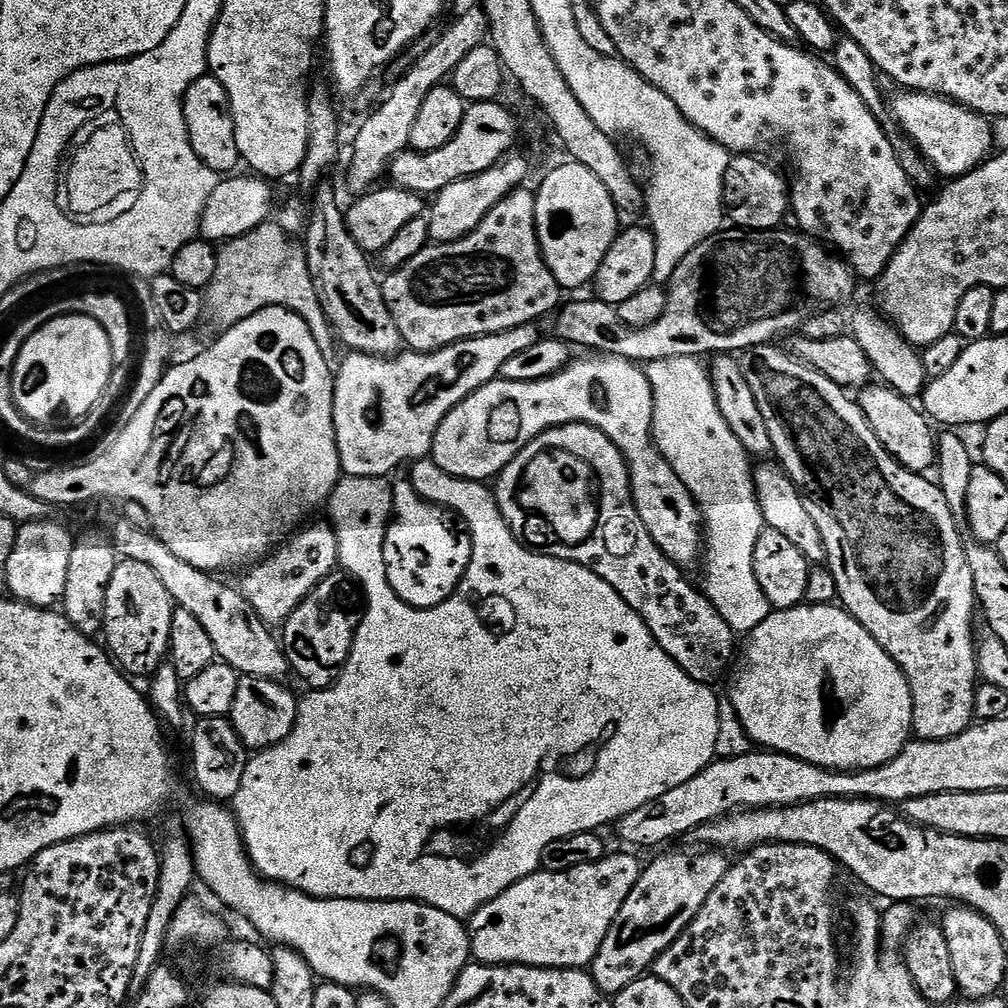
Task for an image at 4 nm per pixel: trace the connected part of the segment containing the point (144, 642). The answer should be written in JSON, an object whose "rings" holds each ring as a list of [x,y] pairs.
{"rings":[[[121,559],[106,590],[106,618],[102,640],[113,661],[129,677],[151,678],[170,656],[170,626],[174,605],[158,574],[142,562]]]}

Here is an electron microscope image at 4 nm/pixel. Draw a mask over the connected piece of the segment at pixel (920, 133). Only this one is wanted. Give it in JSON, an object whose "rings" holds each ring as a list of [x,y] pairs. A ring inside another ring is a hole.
{"rings":[[[904,90],[899,94],[901,96],[896,101],[891,101],[890,111],[900,129],[928,159],[937,177],[964,176],[989,159],[994,148],[993,121],[989,117],[972,112],[966,106],[956,104],[945,96],[931,96],[929,92],[911,90]]]}

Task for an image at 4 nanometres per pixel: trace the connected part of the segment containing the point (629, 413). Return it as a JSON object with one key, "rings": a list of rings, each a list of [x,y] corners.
{"rings":[[[588,354],[585,357],[585,360],[573,359],[567,368],[545,380],[514,382],[497,378],[474,390],[474,394],[458,402],[458,406],[442,418],[442,426],[438,426],[434,434],[430,458],[446,474],[488,482],[499,476],[500,471],[547,428],[589,424],[602,430],[624,455],[638,518],[642,518],[642,526],[650,530],[650,538],[654,538],[658,550],[675,564],[687,566],[695,560],[697,563],[702,556],[700,508],[671,468],[671,462],[653,443],[655,398],[645,369],[634,360],[617,356]]]}

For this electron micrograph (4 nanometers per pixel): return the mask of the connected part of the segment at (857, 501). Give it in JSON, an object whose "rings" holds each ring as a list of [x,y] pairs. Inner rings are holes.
{"rings":[[[761,346],[750,348],[739,357],[742,374],[746,374],[746,382],[750,382],[750,390],[754,390],[754,398],[758,398],[758,410],[762,410],[762,418],[766,418],[766,430],[770,430],[772,450],[775,459],[779,461],[790,479],[796,483],[800,491],[802,502],[810,518],[814,518],[814,526],[818,526],[818,534],[822,534],[822,542],[826,546],[828,555],[826,567],[830,574],[834,574],[836,595],[845,612],[848,612],[866,631],[894,658],[894,662],[902,670],[906,682],[910,686],[912,695],[912,730],[921,740],[949,740],[972,727],[976,711],[974,710],[974,694],[978,683],[978,669],[976,667],[977,645],[972,644],[972,611],[977,611],[976,591],[974,578],[970,575],[970,562],[966,562],[964,553],[965,537],[962,538],[962,529],[954,522],[954,514],[950,514],[950,506],[946,506],[946,498],[942,498],[939,484],[933,482],[927,475],[912,472],[904,468],[878,442],[874,430],[864,419],[859,403],[852,400],[847,391],[840,385],[830,382],[826,374],[818,374],[810,366],[806,366],[795,356],[789,354],[783,347]]]}

